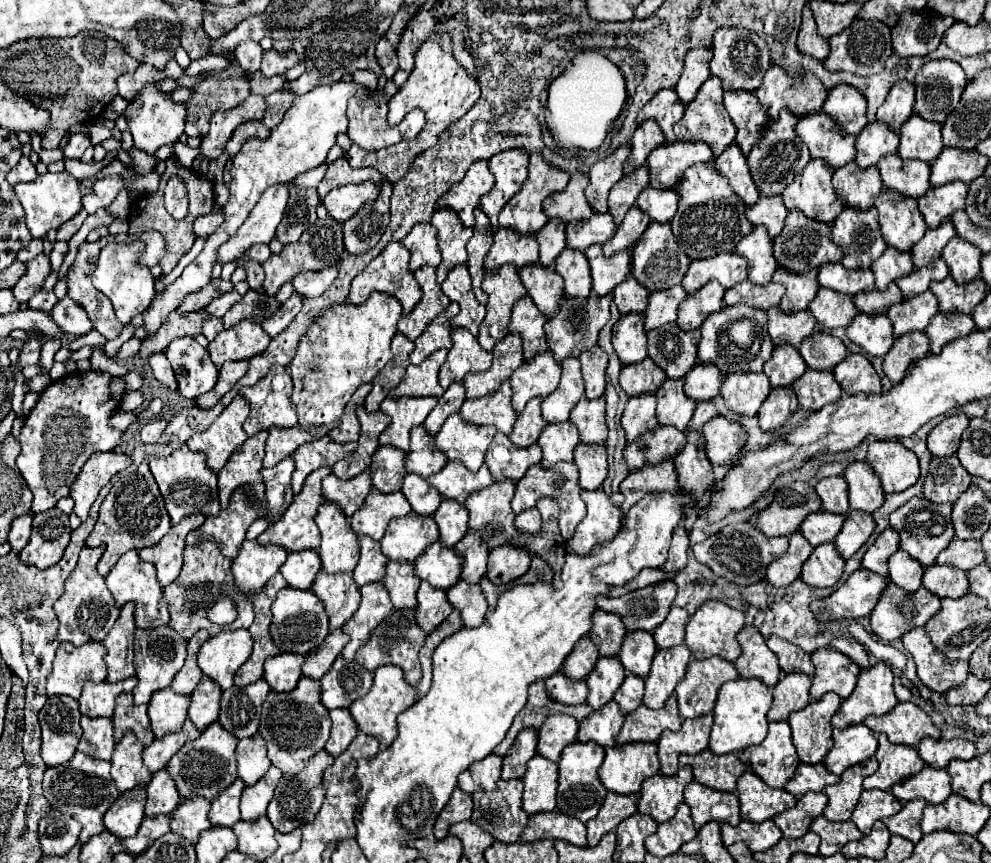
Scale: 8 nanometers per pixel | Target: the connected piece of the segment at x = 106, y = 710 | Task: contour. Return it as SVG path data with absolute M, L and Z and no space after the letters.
M128 678L124 682L100 682L100 684L86 684L80 696L80 712L88 718L112 718L114 712L114 698L122 692L132 692L136 686L136 678Z

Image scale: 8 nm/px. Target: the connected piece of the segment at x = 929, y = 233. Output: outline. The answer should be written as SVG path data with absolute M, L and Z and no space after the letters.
M944 220L938 228L934 230L926 230L924 238L912 248L912 260L914 260L914 266L916 268L922 268L926 266L928 262L940 258L942 254L942 248L946 246L946 242L950 238L954 238L956 232L954 232L954 226L950 220Z

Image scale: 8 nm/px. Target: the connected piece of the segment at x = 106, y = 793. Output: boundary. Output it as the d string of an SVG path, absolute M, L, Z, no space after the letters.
M76 752L74 758L68 764L48 768L46 774L44 774L42 788L44 788L44 796L46 796L48 804L54 810L70 814L74 820L78 820L82 824L82 832L80 832L80 842L82 844L88 838L92 838L92 836L96 836L104 830L102 816L110 808L110 804L118 798L116 784L110 776L110 762L90 758L82 752Z

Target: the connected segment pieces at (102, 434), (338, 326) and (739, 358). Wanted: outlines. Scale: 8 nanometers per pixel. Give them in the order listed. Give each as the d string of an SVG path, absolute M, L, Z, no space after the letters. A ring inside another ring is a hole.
M78 372L64 376L58 382L52 382L42 394L34 410L28 414L22 434L18 436L18 442L22 446L22 452L18 456L18 470L24 476L30 492L34 494L32 500L32 512L40 514L56 506L56 502L62 496L70 494L70 486L80 472L80 468L86 464L90 454L94 452L110 452L122 438L122 432L108 426L108 416L120 408L120 400L124 394L124 382L116 376L110 376L108 372Z
M372 292L360 306L340 304L316 318L310 330L302 336L300 348L290 362L290 374L294 382L292 406L302 428L336 422L354 390L364 382L372 382L372 378L392 358L390 340L398 330L396 324L400 316L400 302L388 294Z
M746 304L724 306L720 312L710 314L700 326L702 338L698 342L698 360L720 368L720 372L762 372L764 362L772 356L772 340L766 330L766 312Z

